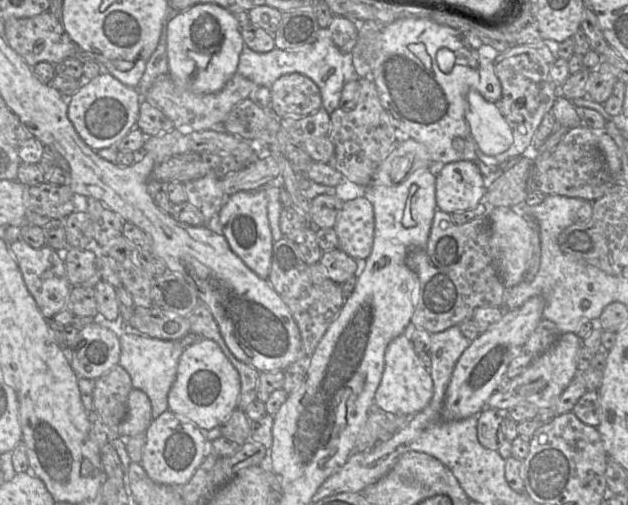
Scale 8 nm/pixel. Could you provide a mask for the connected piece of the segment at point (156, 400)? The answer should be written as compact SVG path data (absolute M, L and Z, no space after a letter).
M121 329L118 364L129 374L132 387L143 391L149 397L152 419L169 409L168 394L176 378L179 358L184 349L196 339L193 334L187 334L180 340L162 341L131 329Z

